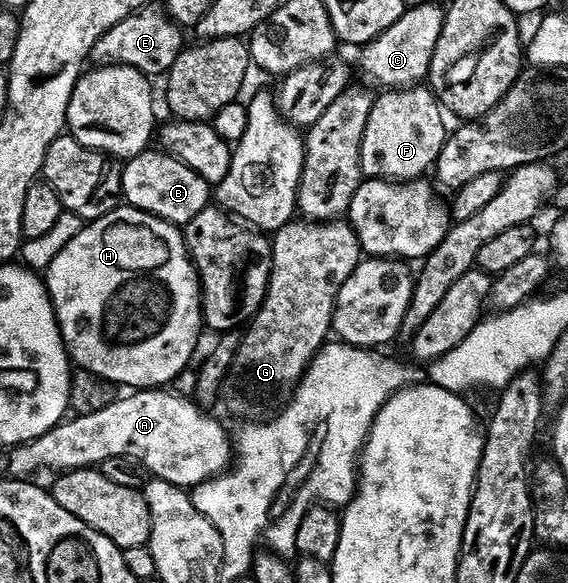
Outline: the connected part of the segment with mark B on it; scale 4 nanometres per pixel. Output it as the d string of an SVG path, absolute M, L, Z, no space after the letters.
M163 150L152 151L142 151L137 156L129 156L123 161L120 169L120 195L123 203L129 208L137 208L163 220L169 220L171 224L186 225L190 222L190 218L194 218L194 214L198 214L198 210L209 207L210 185L197 172L190 170L190 166L178 162L167 152Z

